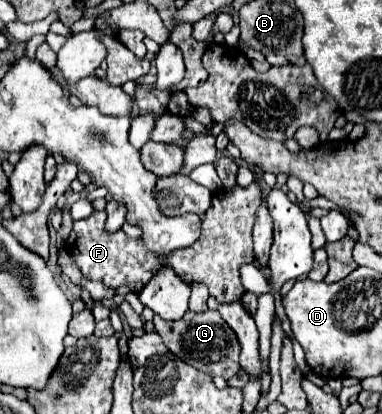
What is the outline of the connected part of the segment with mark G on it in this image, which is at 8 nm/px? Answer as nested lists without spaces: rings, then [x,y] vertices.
[[[207,309],[203,313],[187,311],[185,317],[181,317],[179,321],[165,321],[159,315],[155,315],[153,323],[155,323],[155,331],[163,337],[165,347],[173,355],[177,355],[181,361],[193,365],[195,369],[205,371],[211,377],[219,375],[225,381],[241,371],[241,365],[239,365],[241,345],[237,341],[237,335],[221,319],[221,315],[217,311],[211,311],[211,309]]]

